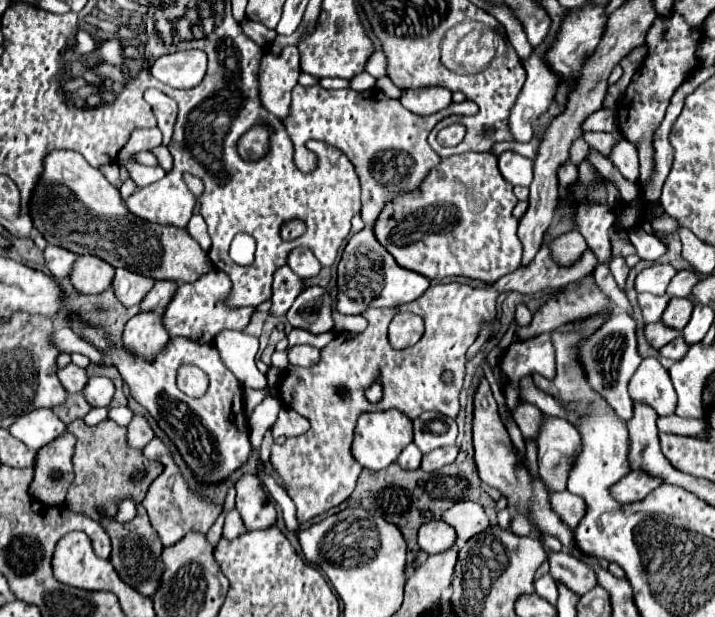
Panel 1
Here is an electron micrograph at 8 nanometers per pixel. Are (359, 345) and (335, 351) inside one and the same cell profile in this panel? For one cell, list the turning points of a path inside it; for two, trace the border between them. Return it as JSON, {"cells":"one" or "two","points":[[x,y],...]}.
{"cells":"one","points":[[347,349]]}

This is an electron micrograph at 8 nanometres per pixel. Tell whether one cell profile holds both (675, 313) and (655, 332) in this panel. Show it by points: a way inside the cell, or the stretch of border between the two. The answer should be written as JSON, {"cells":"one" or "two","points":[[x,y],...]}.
{"cells":"two","points":[[661,321],[662,323],[664,323],[664,325],[667,325],[672,329],[681,330]]}

